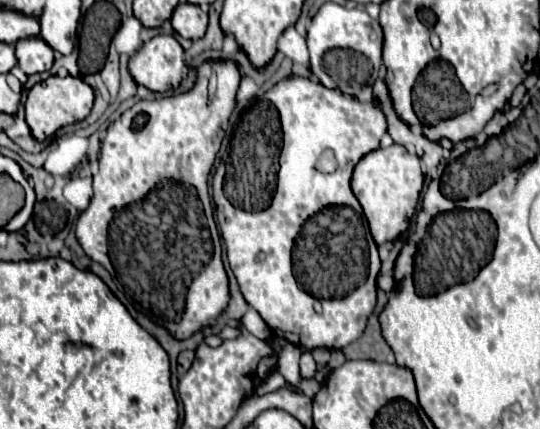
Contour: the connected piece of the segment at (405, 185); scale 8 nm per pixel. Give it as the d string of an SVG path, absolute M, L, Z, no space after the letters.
M401 145L375 149L357 163L351 187L365 211L375 243L381 245L385 241L393 241L409 227L409 219L415 213L415 205L423 187L423 171L419 157L409 153Z

